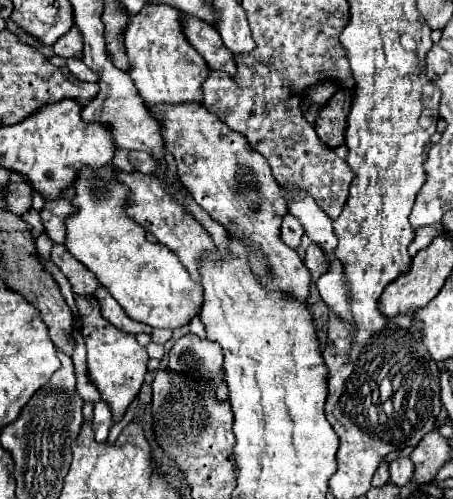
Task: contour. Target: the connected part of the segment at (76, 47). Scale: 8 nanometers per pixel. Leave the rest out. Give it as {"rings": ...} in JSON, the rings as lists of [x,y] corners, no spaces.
{"rings":[[[74,25],[66,35],[62,35],[62,37],[54,43],[52,49],[54,49],[56,55],[60,55],[60,57],[64,57],[64,59],[70,59],[70,57],[82,59],[82,45],[84,45],[84,41],[82,41],[80,29]]]}

